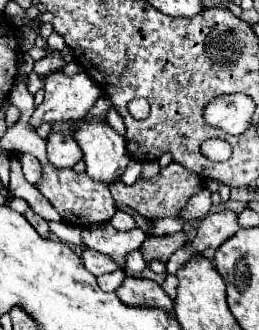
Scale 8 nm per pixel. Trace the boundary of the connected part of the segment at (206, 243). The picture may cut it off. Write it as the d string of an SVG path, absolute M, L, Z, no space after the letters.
M222 209L222 211L212 211L208 213L202 221L200 221L200 227L198 227L198 233L196 237L192 239L190 245L186 247L180 247L172 257L170 261L166 263L166 269L170 275L176 275L176 271L190 261L192 255L202 255L206 259L214 259L214 253L216 249L226 241L230 239L240 227L238 227L238 215L230 209Z

